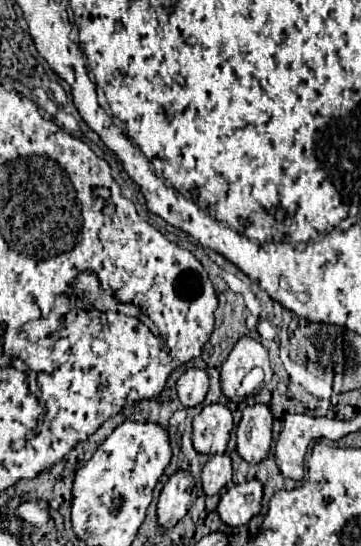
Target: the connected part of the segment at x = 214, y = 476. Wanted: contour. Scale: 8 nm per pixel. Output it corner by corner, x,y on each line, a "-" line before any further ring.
225,453
211,455
201,473
201,483
203,483
205,495
211,497
211,495
219,493
229,481
231,481
231,459

